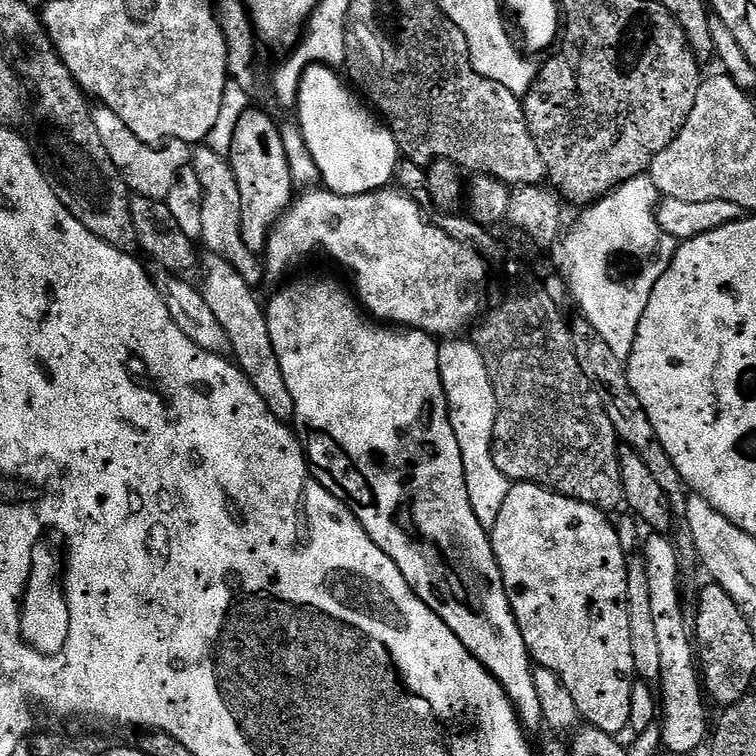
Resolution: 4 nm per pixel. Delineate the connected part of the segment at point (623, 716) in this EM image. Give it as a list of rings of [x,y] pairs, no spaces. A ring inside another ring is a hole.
[[[513,483],[506,494],[506,502],[502,502],[502,511],[494,526],[490,529],[492,549],[502,574],[502,582],[506,590],[506,598],[512,607],[514,618],[518,622],[518,630],[522,630],[522,642],[526,642],[528,654],[539,667],[554,670],[562,682],[562,686],[570,692],[577,706],[579,719],[585,725],[592,725],[598,730],[605,731],[612,737],[619,737],[620,731],[627,729],[631,722],[631,690],[638,680],[635,670],[633,651],[630,646],[630,614],[627,606],[627,568],[629,557],[622,550],[622,545],[616,533],[616,525],[599,508],[590,506],[586,502],[571,500],[569,496],[559,496],[540,484]]]

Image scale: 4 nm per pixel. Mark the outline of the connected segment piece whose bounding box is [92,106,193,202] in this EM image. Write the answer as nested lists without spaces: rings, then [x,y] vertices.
[[[103,106],[92,108],[92,121],[98,130],[98,138],[102,138],[102,146],[106,146],[106,154],[110,154],[110,162],[114,162],[129,193],[164,202],[179,171],[190,164],[193,153],[190,145],[181,140],[170,140],[163,146],[142,142],[137,136],[130,134],[130,126],[126,126],[126,122],[122,122],[122,118],[114,114],[114,110]]]

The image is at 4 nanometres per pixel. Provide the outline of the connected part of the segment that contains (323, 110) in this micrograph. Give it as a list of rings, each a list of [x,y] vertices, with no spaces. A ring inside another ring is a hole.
[[[313,63],[302,74],[294,109],[302,138],[327,191],[340,196],[361,196],[387,189],[402,159],[400,148],[387,123],[356,101],[357,93],[340,81],[338,73],[335,67]]]

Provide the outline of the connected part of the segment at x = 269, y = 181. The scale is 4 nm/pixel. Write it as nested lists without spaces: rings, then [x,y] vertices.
[[[249,110],[242,114],[237,129],[234,130],[230,163],[238,182],[238,194],[242,194],[240,240],[251,252],[263,253],[264,247],[268,245],[269,232],[294,199],[280,124],[272,121],[264,112]]]

